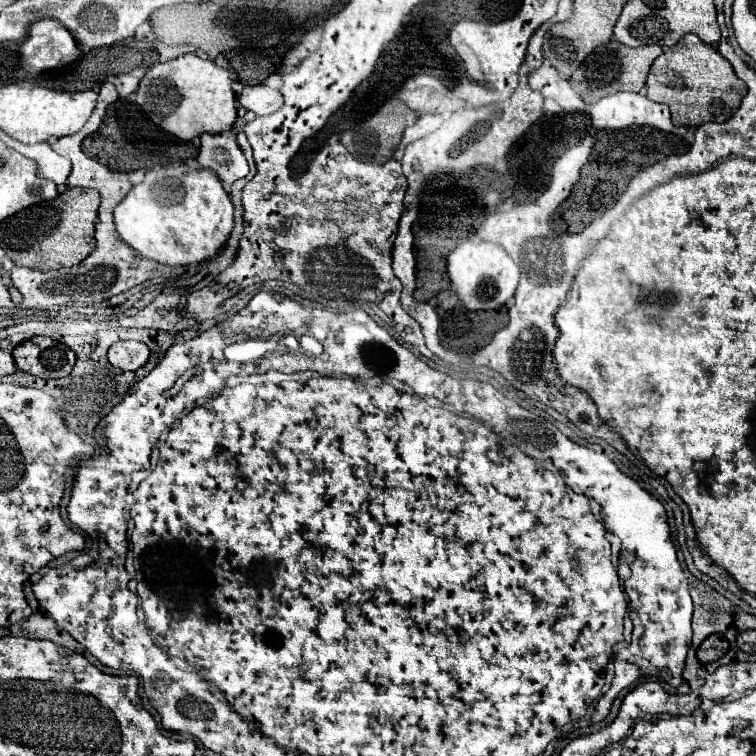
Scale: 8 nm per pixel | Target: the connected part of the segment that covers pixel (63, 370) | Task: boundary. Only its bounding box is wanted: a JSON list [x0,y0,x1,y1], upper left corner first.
[13,335,75,379]

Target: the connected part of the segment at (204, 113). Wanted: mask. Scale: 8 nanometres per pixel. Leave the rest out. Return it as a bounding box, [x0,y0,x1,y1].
[137,55,237,141]

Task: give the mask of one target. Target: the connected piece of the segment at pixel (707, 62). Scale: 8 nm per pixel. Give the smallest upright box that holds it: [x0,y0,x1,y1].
[647,33,745,127]

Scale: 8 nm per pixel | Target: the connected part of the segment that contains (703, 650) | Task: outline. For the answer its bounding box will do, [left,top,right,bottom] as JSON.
[697,635,729,663]

